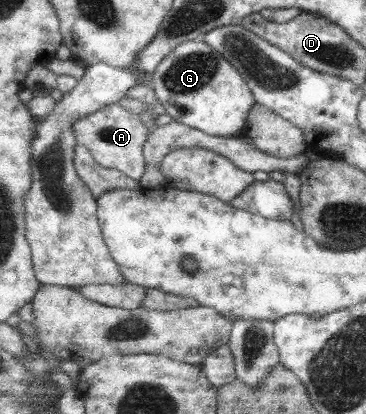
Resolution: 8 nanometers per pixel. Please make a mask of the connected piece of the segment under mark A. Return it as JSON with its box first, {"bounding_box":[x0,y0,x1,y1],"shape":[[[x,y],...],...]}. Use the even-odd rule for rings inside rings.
{"bounding_box":[72,103,150,180],"shape":[[[119,103],[111,104],[83,120],[77,120],[72,125],[75,141],[83,146],[95,159],[97,164],[105,168],[120,170],[133,180],[140,180],[146,171],[146,162],[143,158],[143,145],[147,141],[150,129],[139,120],[139,115],[122,108]]]}

